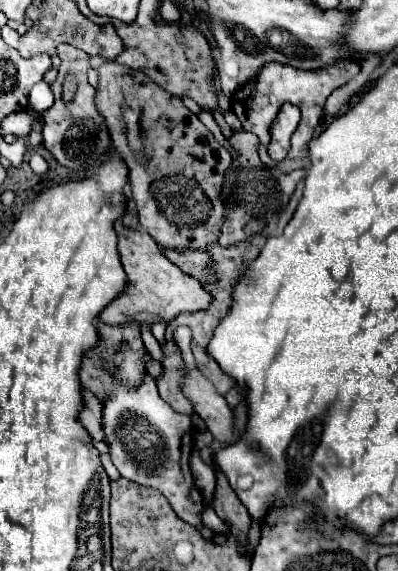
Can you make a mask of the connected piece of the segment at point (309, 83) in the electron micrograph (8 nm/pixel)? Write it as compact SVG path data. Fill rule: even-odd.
M338 59L328 67L322 69L314 69L314 71L300 71L294 67L286 67L286 65L278 65L278 63L270 63L266 65L266 69L262 69L262 73L258 75L258 79L248 81L242 89L238 89L232 97L232 111L238 115L238 119L242 121L242 127L254 135L258 135L260 139L260 159L266 167L270 169L278 169L282 173L290 173L294 169L302 169L308 161L308 141L312 139L312 131L318 125L318 121L322 119L322 107L324 101L328 99L328 95L342 87L344 83L348 83L354 75L360 73L360 63L354 59ZM284 103L292 103L302 111L302 121L296 129L296 133L292 135L292 153L288 153L288 157L282 161L282 167L278 167L274 161L270 161L268 157L268 145L270 145L270 129L272 123L280 111L280 107Z

